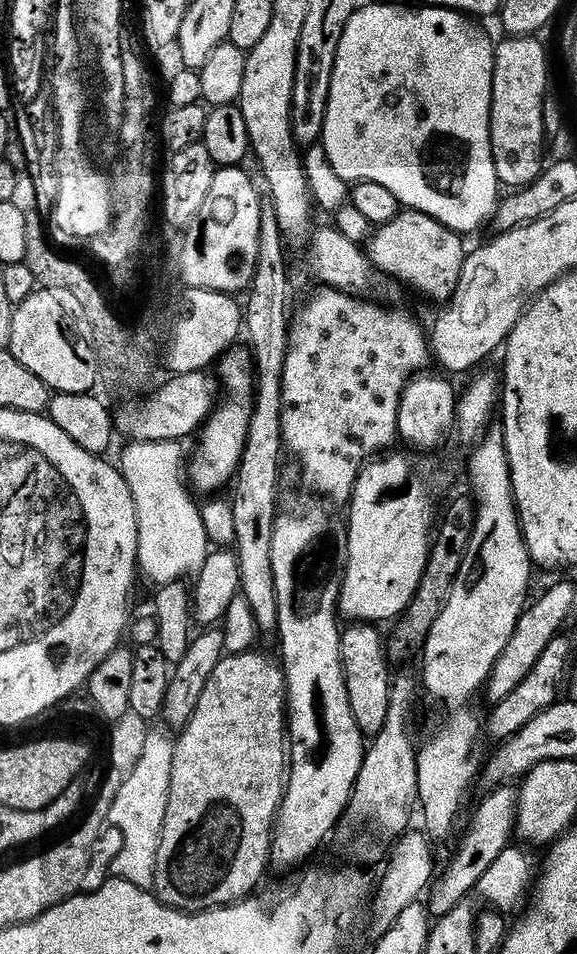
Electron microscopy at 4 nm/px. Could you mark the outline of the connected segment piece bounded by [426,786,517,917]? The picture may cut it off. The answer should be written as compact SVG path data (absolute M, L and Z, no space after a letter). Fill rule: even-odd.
M501 786L491 789L481 798L480 805L468 822L468 833L461 838L452 861L445 866L444 873L441 876L439 873L430 885L426 905L433 917L446 914L453 906L461 903L467 897L464 895L475 889L478 878L486 874L490 862L494 862L494 858L498 858L498 854L502 854L502 850L509 847L516 826L516 794L515 787Z

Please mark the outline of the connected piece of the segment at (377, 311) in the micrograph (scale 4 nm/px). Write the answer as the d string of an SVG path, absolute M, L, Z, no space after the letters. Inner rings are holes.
M320 286L317 289L317 292L297 312L295 309L288 325L288 349L282 366L280 433L284 443L283 451L287 455L289 452L300 463L300 472L304 475L305 482L312 487L309 489L313 493L323 494L329 501L337 502L336 500L341 500L341 502L344 502L351 497L352 488L356 484L356 479L360 477L360 469L365 461L393 447L392 439L395 441L398 436L396 411L398 410L400 395L413 376L423 373L427 369L424 367L427 366L428 360L430 362L430 349L425 329L423 327L420 329L419 322L410 313L396 308L400 306L388 306L388 309L384 309L383 306L385 307L385 305L383 303L374 302L378 304L371 304L371 299L352 296L349 292L340 292L337 288Z

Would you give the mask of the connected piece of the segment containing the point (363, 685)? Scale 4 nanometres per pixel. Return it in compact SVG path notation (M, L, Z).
M352 622L340 634L340 665L346 682L346 698L350 698L350 714L358 722L361 733L371 738L382 730L390 710L390 690L393 673L388 673L390 661L385 637L375 623Z

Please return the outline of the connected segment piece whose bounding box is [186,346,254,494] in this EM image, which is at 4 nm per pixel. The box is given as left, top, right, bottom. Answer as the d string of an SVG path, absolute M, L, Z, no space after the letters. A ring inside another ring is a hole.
M233 346L228 349L227 352L224 353L223 356L220 357L218 361L218 369L220 368L220 376L218 375L218 384L219 387L222 389L222 396L224 392L224 401L217 403L215 407L213 407L212 411L209 412L207 420L204 421L202 427L199 429L198 437L200 436L200 445L196 448L196 453L192 456L192 461L188 464L188 472L186 468L186 476L187 479L190 481L191 487L195 489L197 488L200 492L208 492L206 494L215 493L217 490L215 488L220 488L223 486L224 483L229 483L230 478L235 477L236 475L236 467L238 466L238 462L240 461L240 455L242 454L242 450L244 449L244 443L246 442L246 430L248 429L248 423L250 422L250 414L252 413L252 397L254 395L254 365L252 362L251 355L243 347L240 346Z

